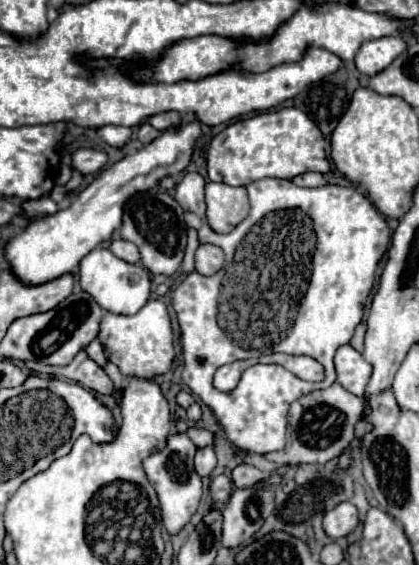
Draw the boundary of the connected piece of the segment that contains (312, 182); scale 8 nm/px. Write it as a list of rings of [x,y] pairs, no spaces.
[[[306,172],[306,174],[294,176],[294,178],[290,178],[290,182],[294,182],[296,186],[310,186],[310,188],[316,188],[316,186],[328,184],[328,182],[324,180],[324,176],[318,174],[318,172]]]

